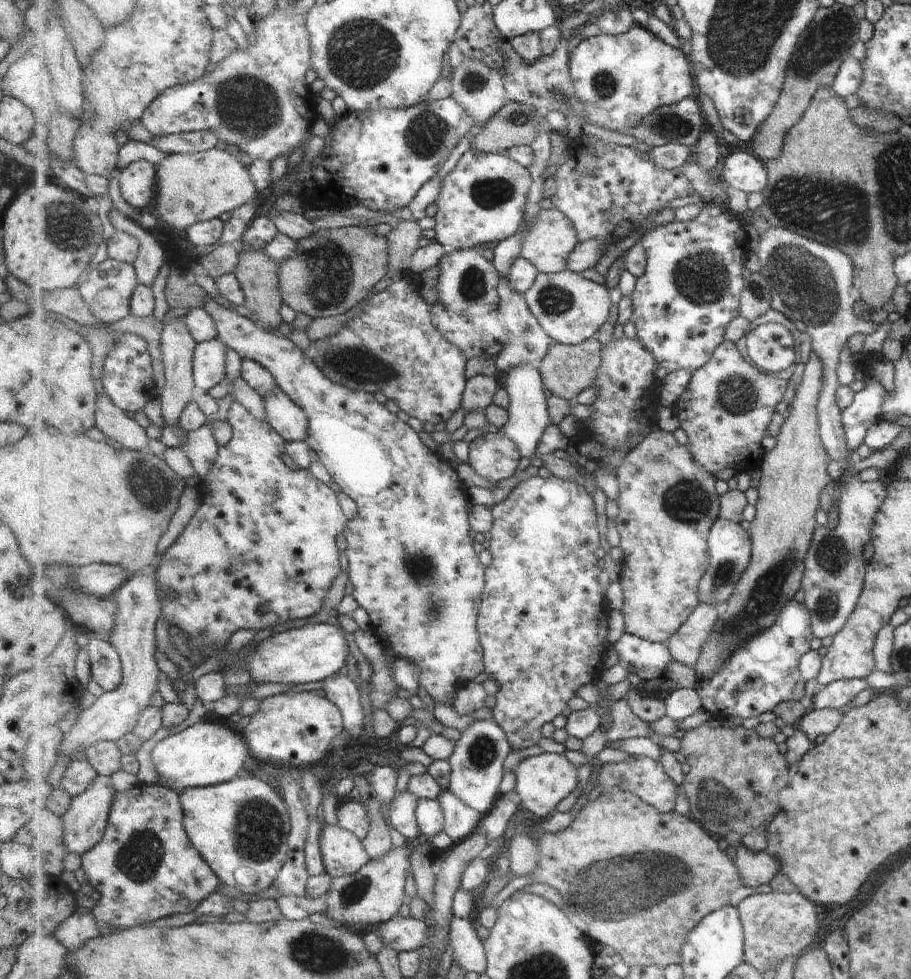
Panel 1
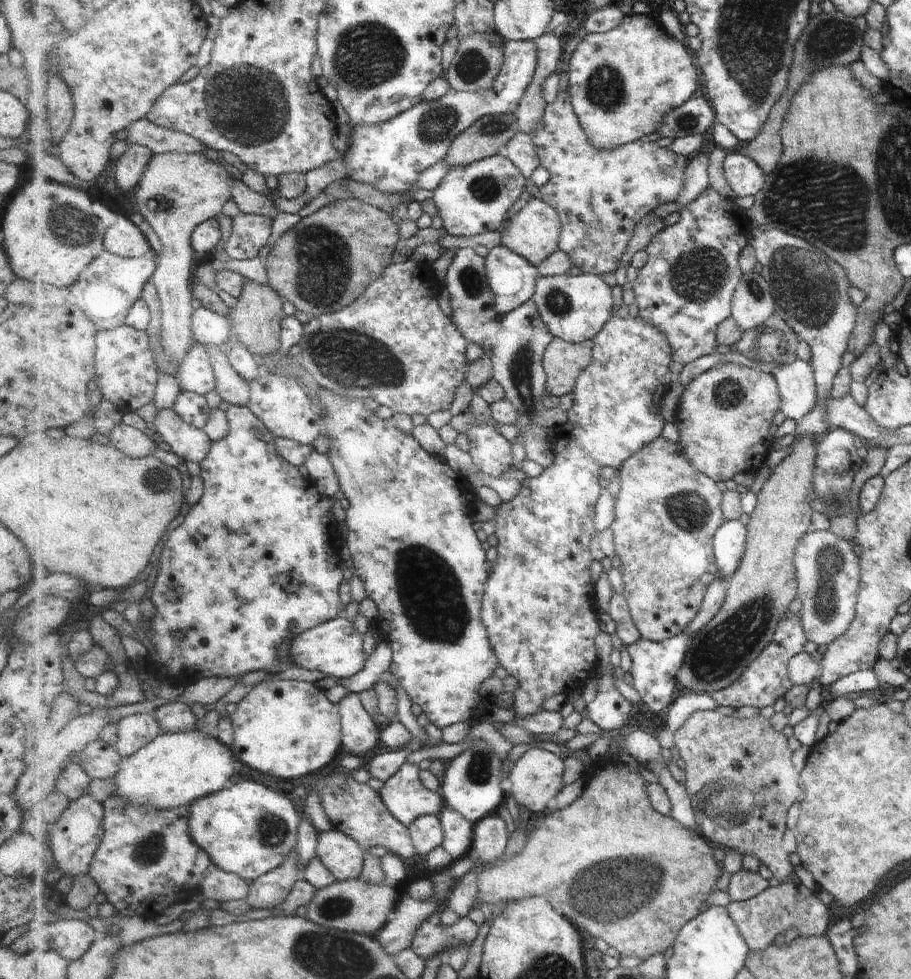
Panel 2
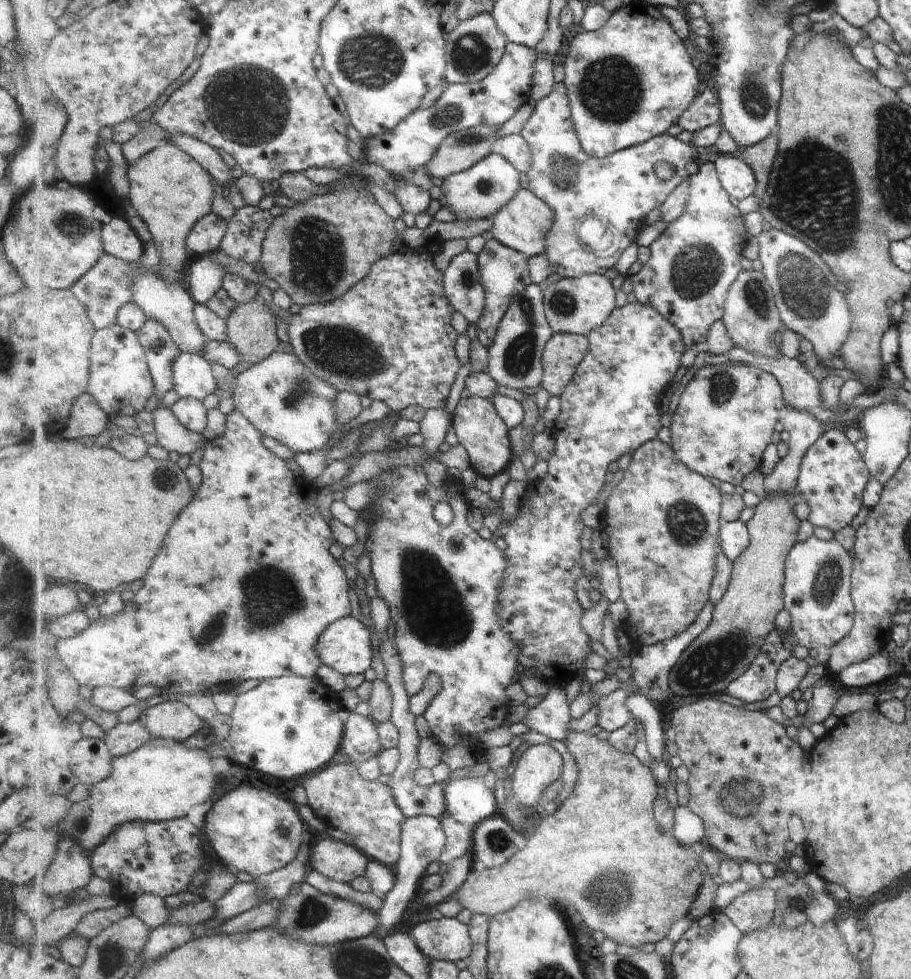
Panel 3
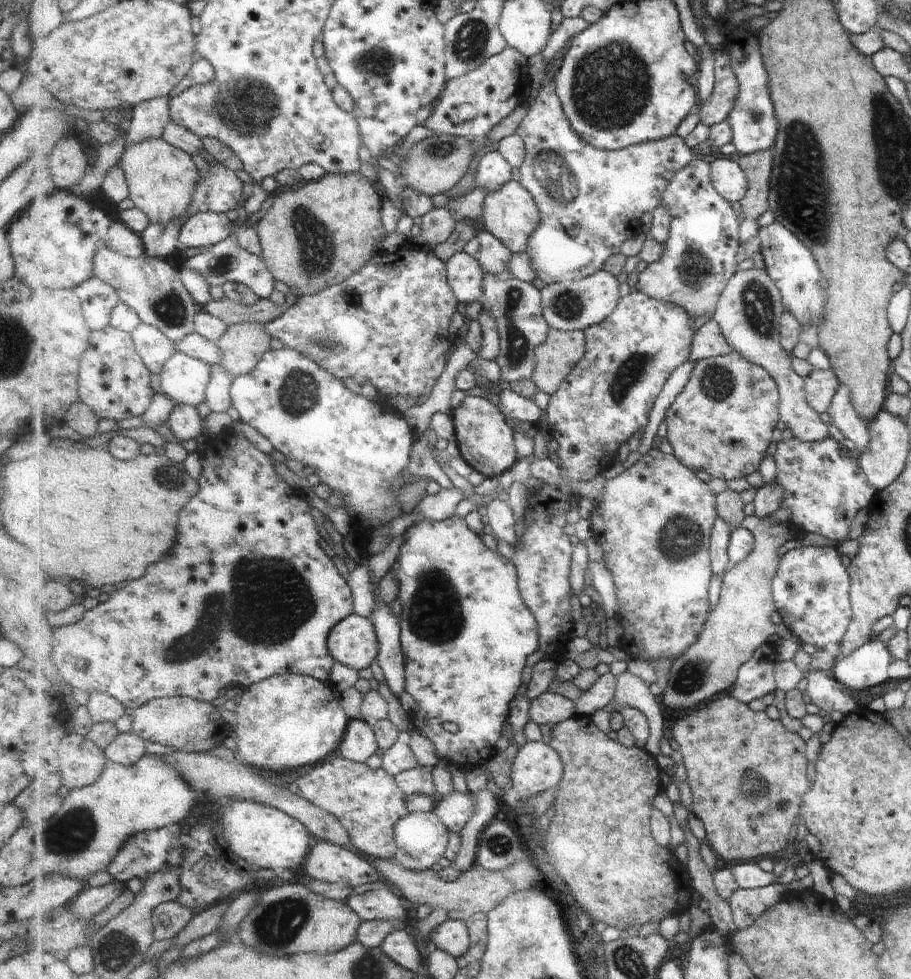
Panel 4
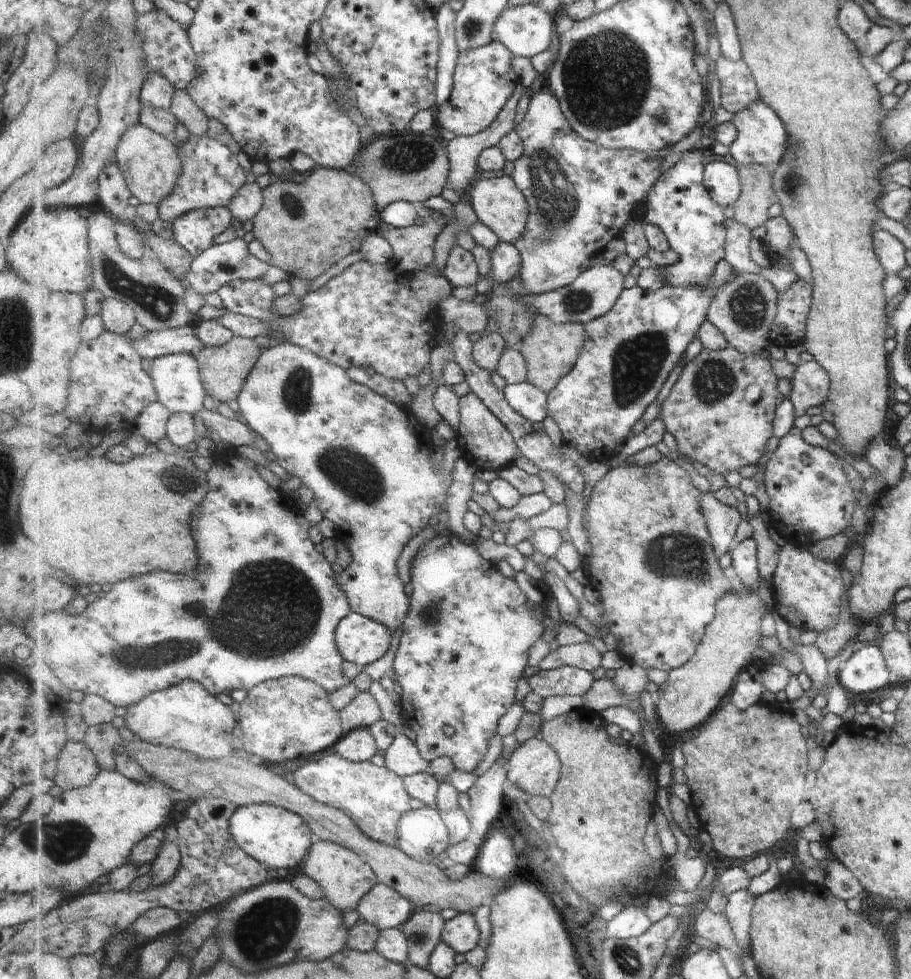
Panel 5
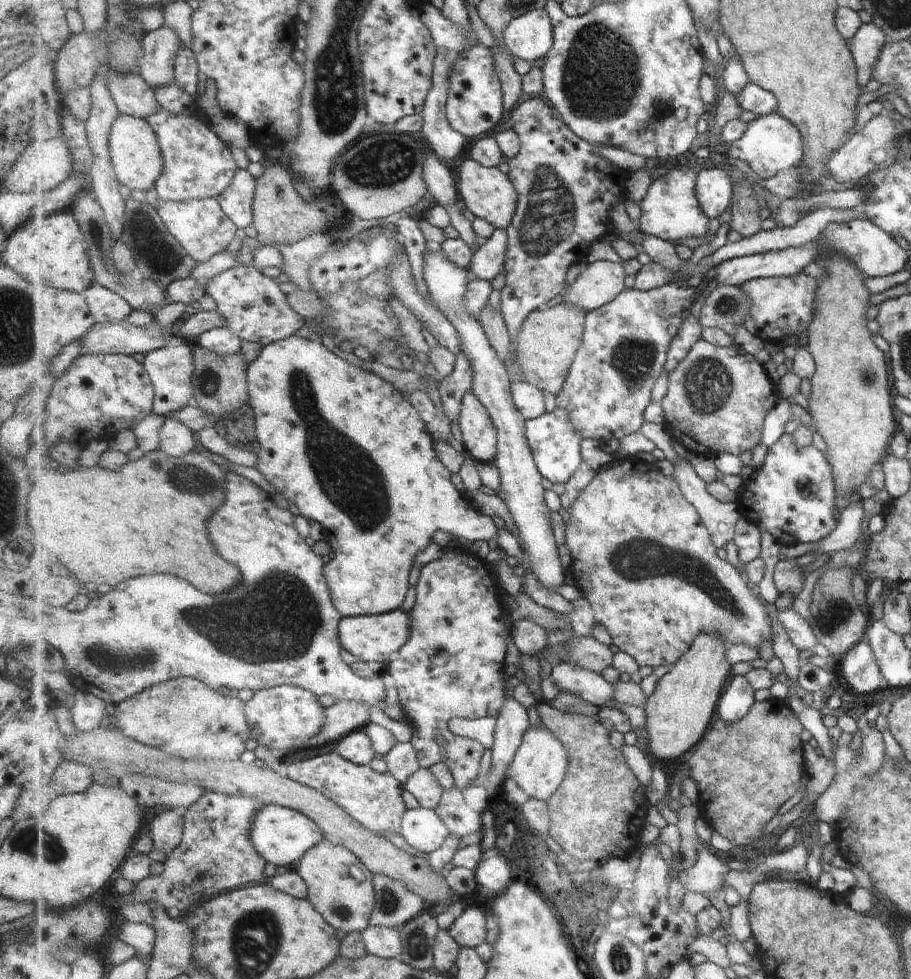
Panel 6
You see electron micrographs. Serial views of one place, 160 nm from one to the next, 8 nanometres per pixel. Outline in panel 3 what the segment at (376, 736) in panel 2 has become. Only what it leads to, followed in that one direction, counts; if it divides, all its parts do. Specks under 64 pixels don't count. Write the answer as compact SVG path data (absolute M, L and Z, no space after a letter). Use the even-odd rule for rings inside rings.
M343 710L344 739L341 751L353 762L367 762L383 751L377 723L373 718L360 715L357 711Z

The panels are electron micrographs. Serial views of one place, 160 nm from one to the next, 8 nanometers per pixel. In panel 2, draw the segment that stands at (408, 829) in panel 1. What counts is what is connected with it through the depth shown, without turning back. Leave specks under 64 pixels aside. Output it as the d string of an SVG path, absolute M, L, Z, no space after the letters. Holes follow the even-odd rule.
M406 762L378 792L393 816L408 829L420 816L439 816L440 810L447 806L440 793L430 791L421 782L421 771L418 764Z

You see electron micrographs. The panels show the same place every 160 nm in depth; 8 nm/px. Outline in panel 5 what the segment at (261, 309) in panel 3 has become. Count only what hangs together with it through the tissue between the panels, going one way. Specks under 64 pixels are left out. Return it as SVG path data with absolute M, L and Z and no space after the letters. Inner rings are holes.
M235 336L225 346L204 347L195 358L200 365L206 394L217 398L221 405L226 405L232 400L239 402L245 382L247 382L264 351L255 340L243 336Z

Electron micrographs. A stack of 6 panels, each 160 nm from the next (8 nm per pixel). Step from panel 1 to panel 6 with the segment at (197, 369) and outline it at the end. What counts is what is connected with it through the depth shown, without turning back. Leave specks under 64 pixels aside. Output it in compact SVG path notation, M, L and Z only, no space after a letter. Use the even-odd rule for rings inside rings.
M174 342L164 348L151 350L146 355L143 366L156 389L153 413L171 416L173 412L180 412L193 403L193 376L196 373L193 348Z

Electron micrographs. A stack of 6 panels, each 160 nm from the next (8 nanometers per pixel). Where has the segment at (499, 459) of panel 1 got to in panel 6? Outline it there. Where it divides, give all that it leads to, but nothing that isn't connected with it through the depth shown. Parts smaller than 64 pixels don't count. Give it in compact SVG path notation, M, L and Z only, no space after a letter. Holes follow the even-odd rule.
M465 394L459 424L463 432L463 445L465 450L472 455L472 460L476 459L483 463L494 463L498 444L496 425L493 424L492 417L489 416L487 408L477 400L475 394Z

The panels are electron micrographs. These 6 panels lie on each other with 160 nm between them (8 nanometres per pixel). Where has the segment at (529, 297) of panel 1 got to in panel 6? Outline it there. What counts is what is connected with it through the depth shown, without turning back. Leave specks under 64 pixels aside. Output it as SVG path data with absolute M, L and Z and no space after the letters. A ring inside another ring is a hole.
M603 260L587 264L572 286L565 290L562 303L587 313L604 308L626 290L625 276L623 262L615 264Z

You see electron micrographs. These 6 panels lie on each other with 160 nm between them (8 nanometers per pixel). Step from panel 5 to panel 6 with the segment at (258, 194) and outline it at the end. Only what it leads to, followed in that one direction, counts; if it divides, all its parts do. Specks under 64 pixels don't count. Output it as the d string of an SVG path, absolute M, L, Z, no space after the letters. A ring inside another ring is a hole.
M237 170L233 184L215 200L221 204L229 219L233 220L233 224L247 226L253 223L255 194L257 194L257 179L247 170Z

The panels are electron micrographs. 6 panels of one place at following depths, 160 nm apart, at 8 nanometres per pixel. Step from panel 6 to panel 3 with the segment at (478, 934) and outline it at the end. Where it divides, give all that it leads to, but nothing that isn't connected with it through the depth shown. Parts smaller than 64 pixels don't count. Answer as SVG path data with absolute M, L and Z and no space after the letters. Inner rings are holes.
M443 917L415 926L412 936L417 946L432 961L453 961L469 958L473 942L469 928L456 917Z

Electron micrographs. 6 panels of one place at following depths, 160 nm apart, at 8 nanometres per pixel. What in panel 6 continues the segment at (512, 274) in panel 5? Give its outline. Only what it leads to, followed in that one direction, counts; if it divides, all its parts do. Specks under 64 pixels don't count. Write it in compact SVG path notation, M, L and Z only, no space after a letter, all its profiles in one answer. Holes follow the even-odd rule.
M497 228L485 243L477 250L469 270L477 279L493 282L499 274L505 273L507 258L508 234L504 229Z

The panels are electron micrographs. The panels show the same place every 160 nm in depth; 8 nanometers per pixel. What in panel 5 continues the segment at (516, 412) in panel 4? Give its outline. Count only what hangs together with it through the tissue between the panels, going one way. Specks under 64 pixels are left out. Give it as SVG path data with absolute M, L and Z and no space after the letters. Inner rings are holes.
M529 382L508 384L504 396L513 411L530 422L540 424L549 416L548 394Z

